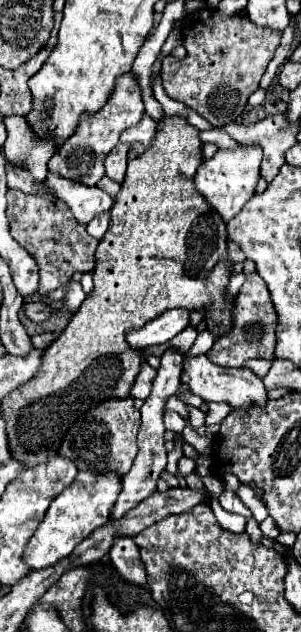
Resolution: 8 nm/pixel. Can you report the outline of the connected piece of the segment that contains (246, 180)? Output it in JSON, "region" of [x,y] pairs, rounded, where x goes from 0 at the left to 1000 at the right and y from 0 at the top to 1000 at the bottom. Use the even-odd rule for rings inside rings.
{"region":[[[791,229],[784,236],[724,236],[704,252],[684,252],[645,280],[645,290],[658,302],[678,309],[678,315],[738,340],[738,347],[764,350],[817,318],[844,309],[850,290],[864,283],[864,255],[870,255],[870,236],[857,229]]]}

